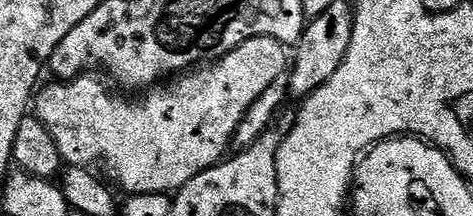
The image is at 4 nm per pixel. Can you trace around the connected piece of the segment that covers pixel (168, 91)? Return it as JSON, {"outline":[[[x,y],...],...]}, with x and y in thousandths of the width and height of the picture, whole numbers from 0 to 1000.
{"outline":[[[526,171],[522,190],[507,199],[507,218],[476,245],[450,292],[387,333],[357,384],[336,384],[307,417],[304,444],[285,444],[292,449],[285,468],[273,468],[266,449],[239,449],[224,417],[226,380],[214,352],[175,347],[156,356],[150,375],[116,370],[114,394],[91,389],[70,454],[68,505],[85,569],[93,569],[93,588],[101,597],[101,625],[110,625],[142,769],[205,773],[243,861],[249,852],[266,903],[368,903],[400,838],[414,829],[414,810],[440,792],[480,722],[478,685],[488,685],[495,611],[518,523],[558,417],[573,398],[577,370],[607,333],[607,319],[607,213],[573,171]]]}

